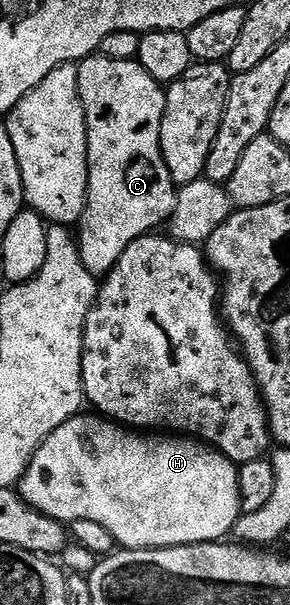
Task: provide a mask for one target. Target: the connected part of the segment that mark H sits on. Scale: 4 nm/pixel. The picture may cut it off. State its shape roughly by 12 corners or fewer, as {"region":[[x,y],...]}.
{"region":[[66,421],[18,494],[124,549],[215,543],[238,467],[191,437]]}

